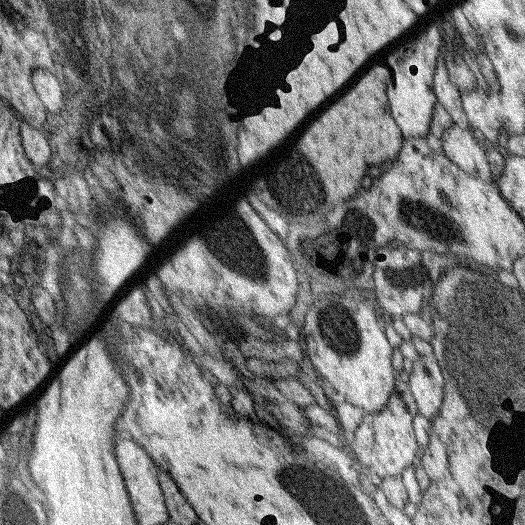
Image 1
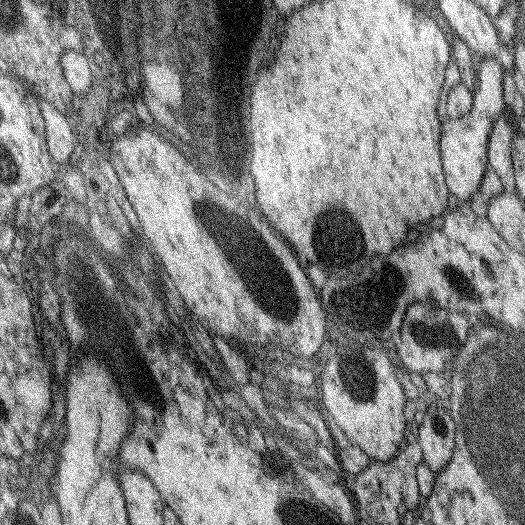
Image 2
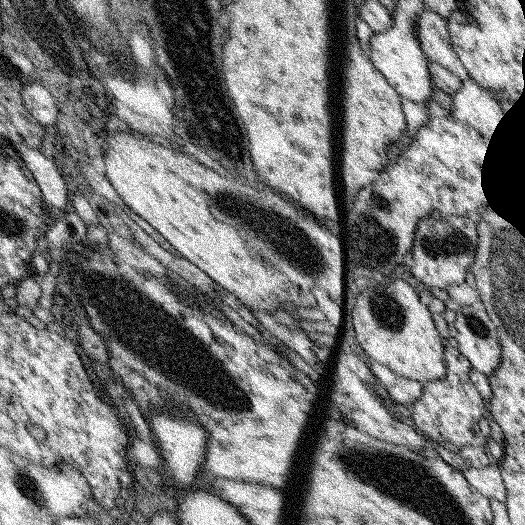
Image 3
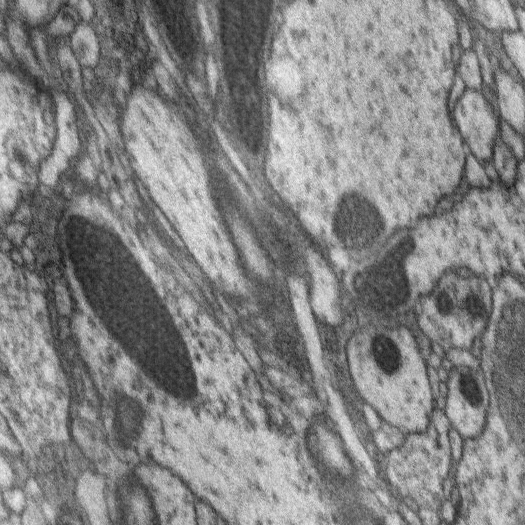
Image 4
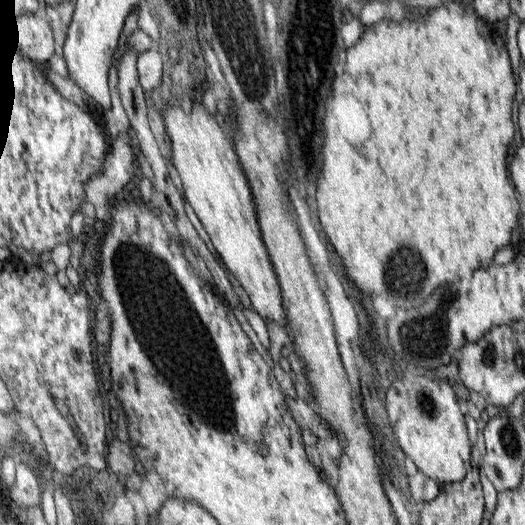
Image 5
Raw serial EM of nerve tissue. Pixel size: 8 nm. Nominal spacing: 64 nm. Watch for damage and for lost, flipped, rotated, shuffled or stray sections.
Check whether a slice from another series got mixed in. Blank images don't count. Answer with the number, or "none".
none

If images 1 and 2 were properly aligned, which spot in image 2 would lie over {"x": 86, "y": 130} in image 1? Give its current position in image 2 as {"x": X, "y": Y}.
{"x": 109, "y": 120}

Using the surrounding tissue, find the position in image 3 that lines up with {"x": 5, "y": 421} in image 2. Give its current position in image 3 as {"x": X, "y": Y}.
{"x": 89, "y": 461}

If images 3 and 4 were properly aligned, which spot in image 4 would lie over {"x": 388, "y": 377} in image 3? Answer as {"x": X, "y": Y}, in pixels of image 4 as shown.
{"x": 370, "y": 413}

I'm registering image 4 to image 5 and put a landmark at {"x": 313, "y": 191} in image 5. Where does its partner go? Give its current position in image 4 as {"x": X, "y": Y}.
{"x": 260, "y": 156}

